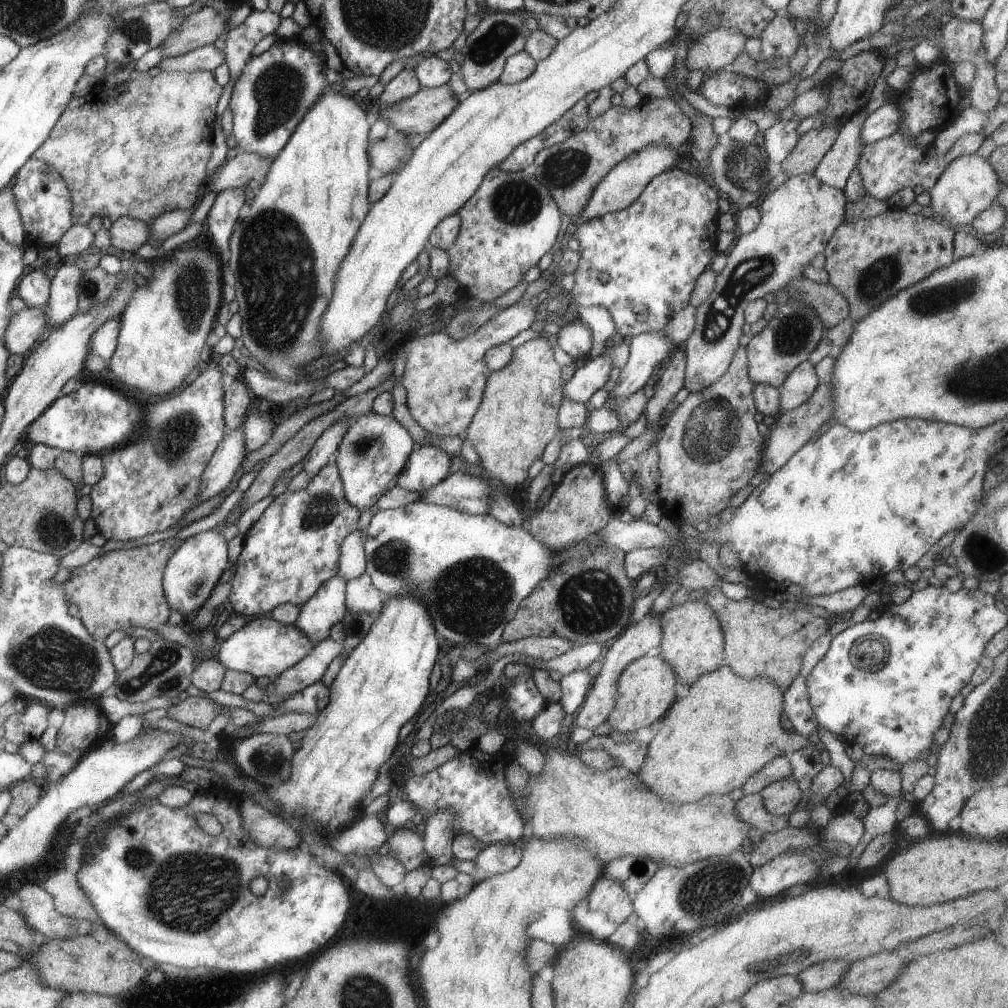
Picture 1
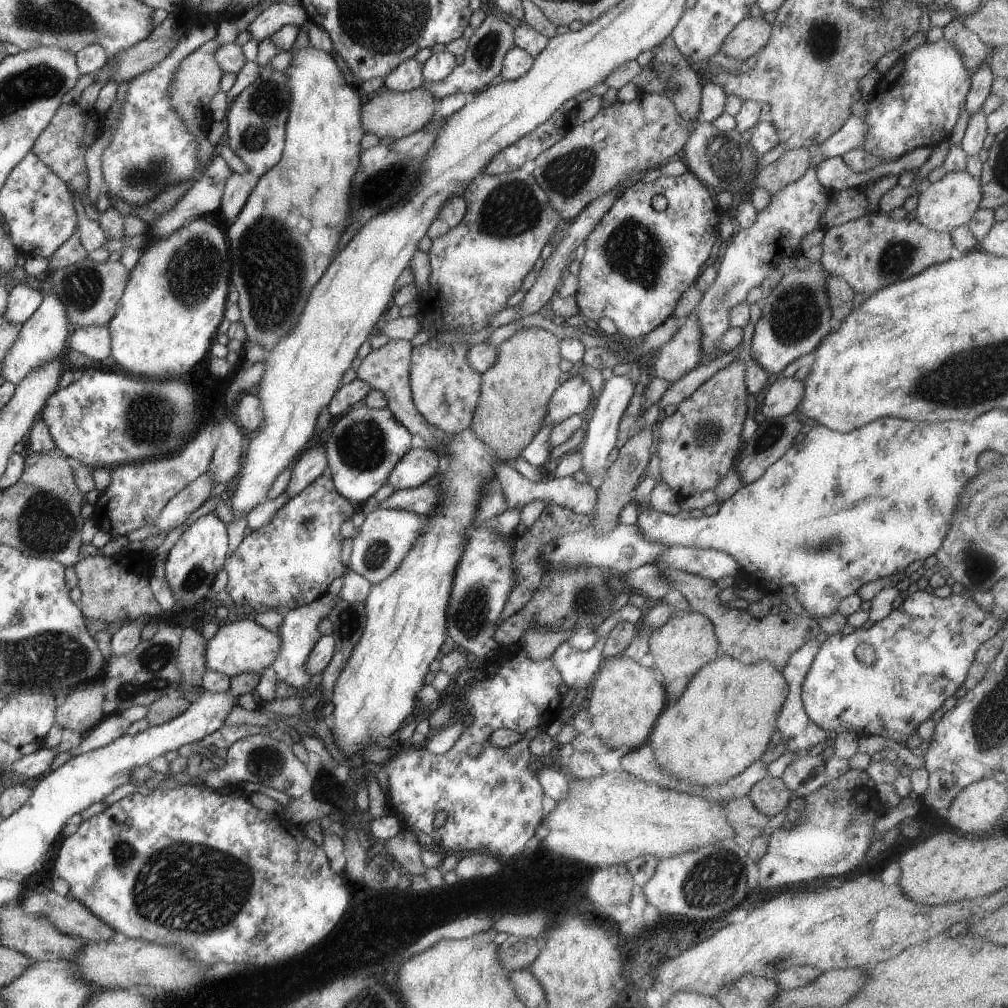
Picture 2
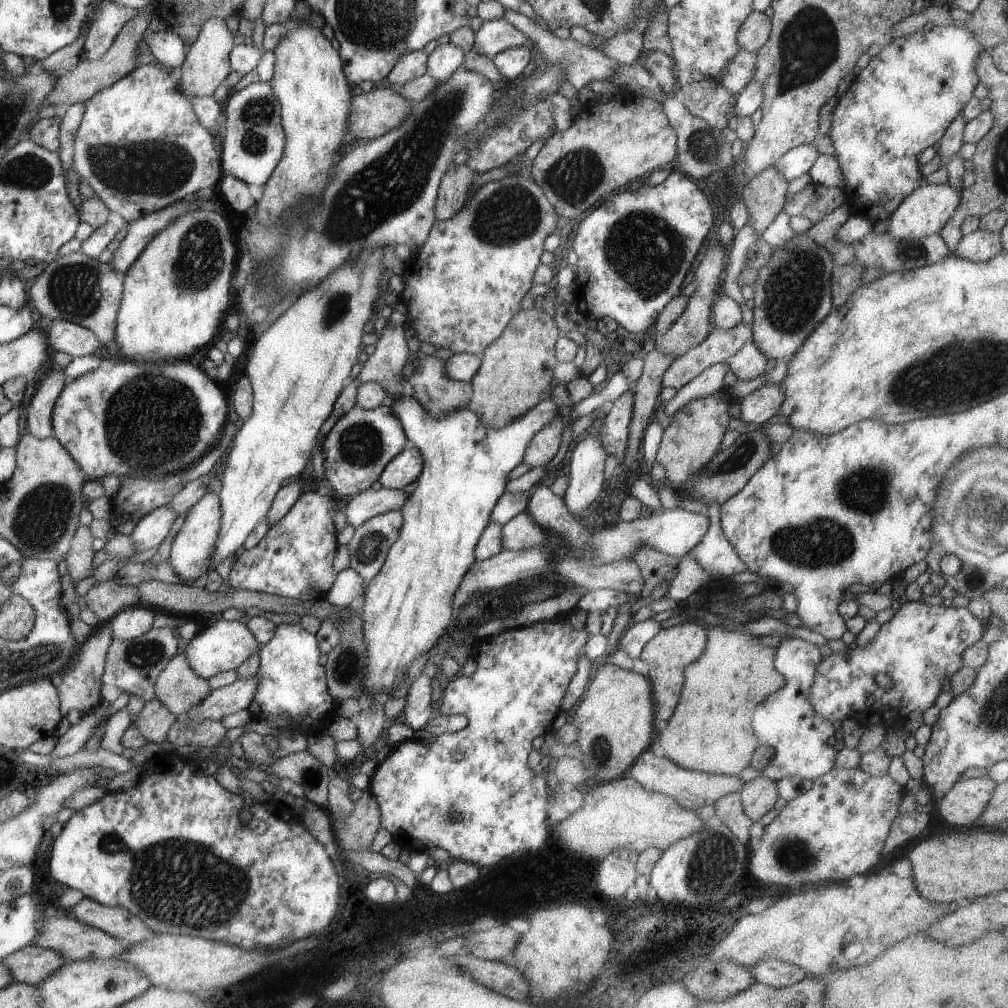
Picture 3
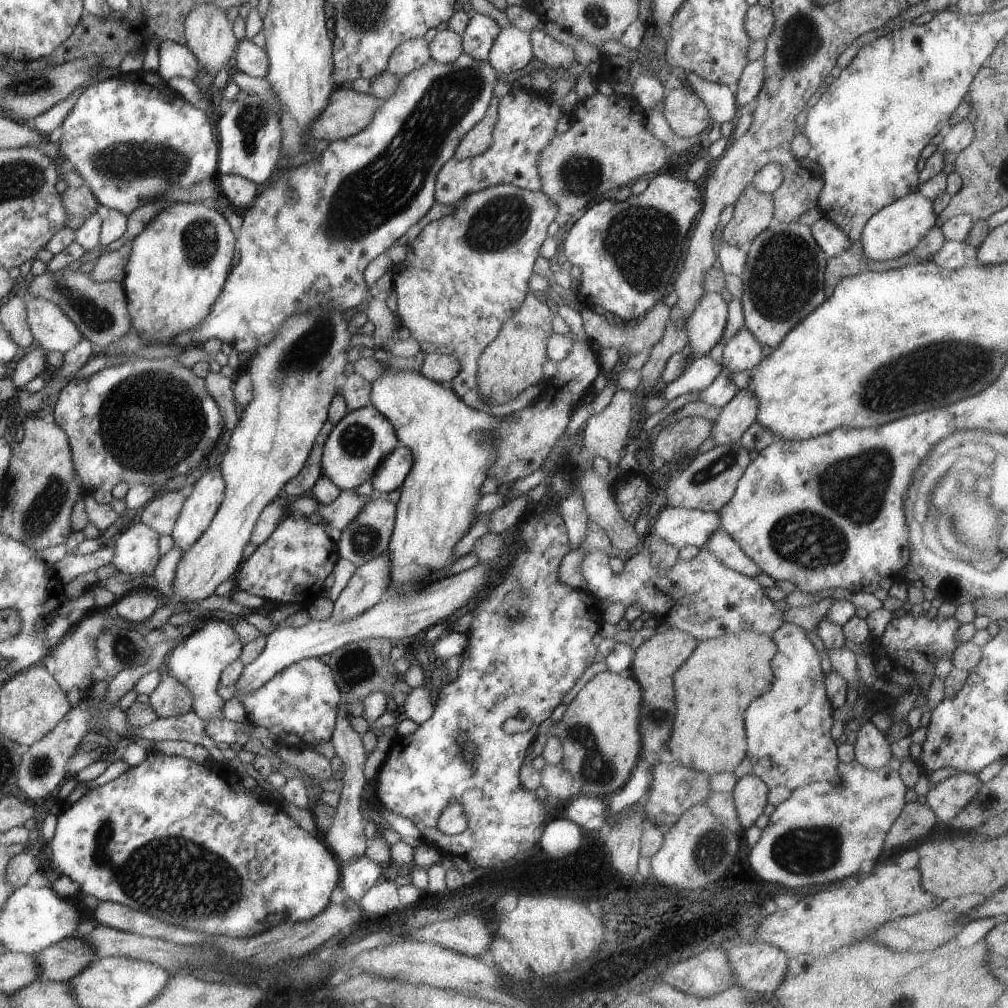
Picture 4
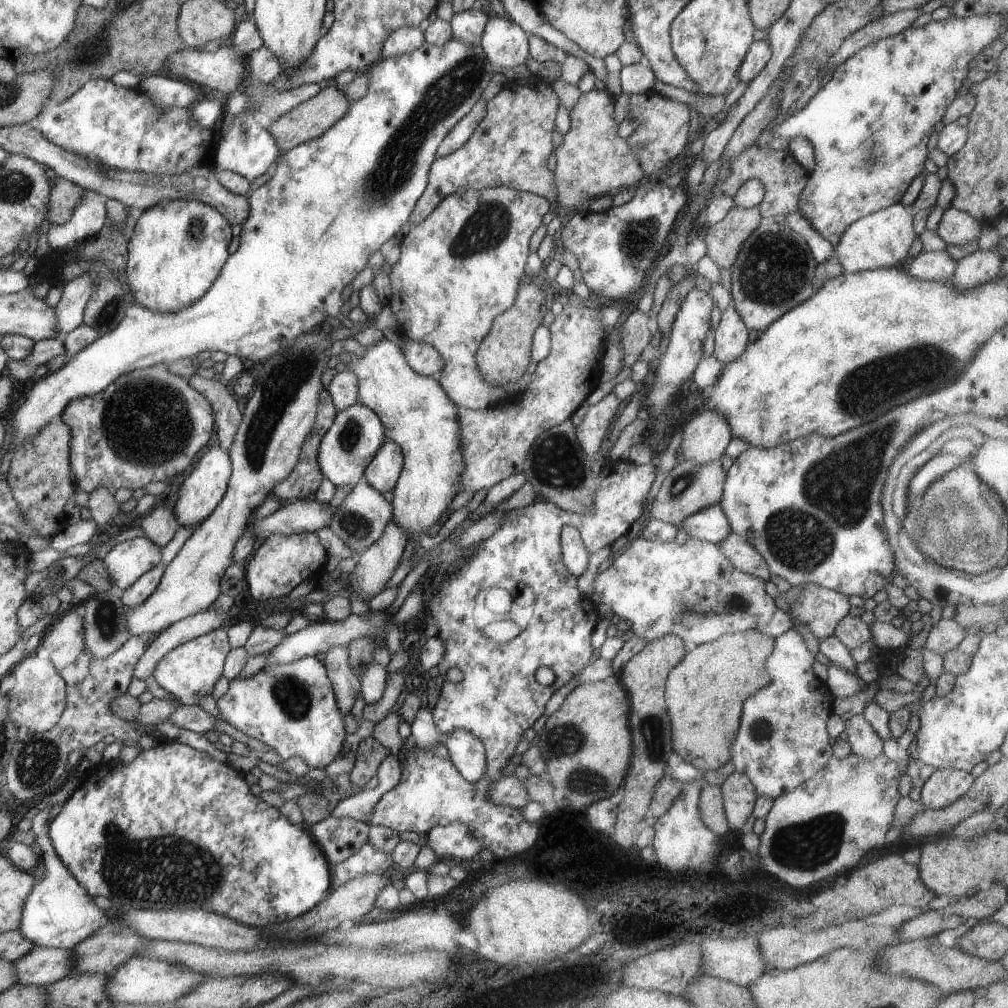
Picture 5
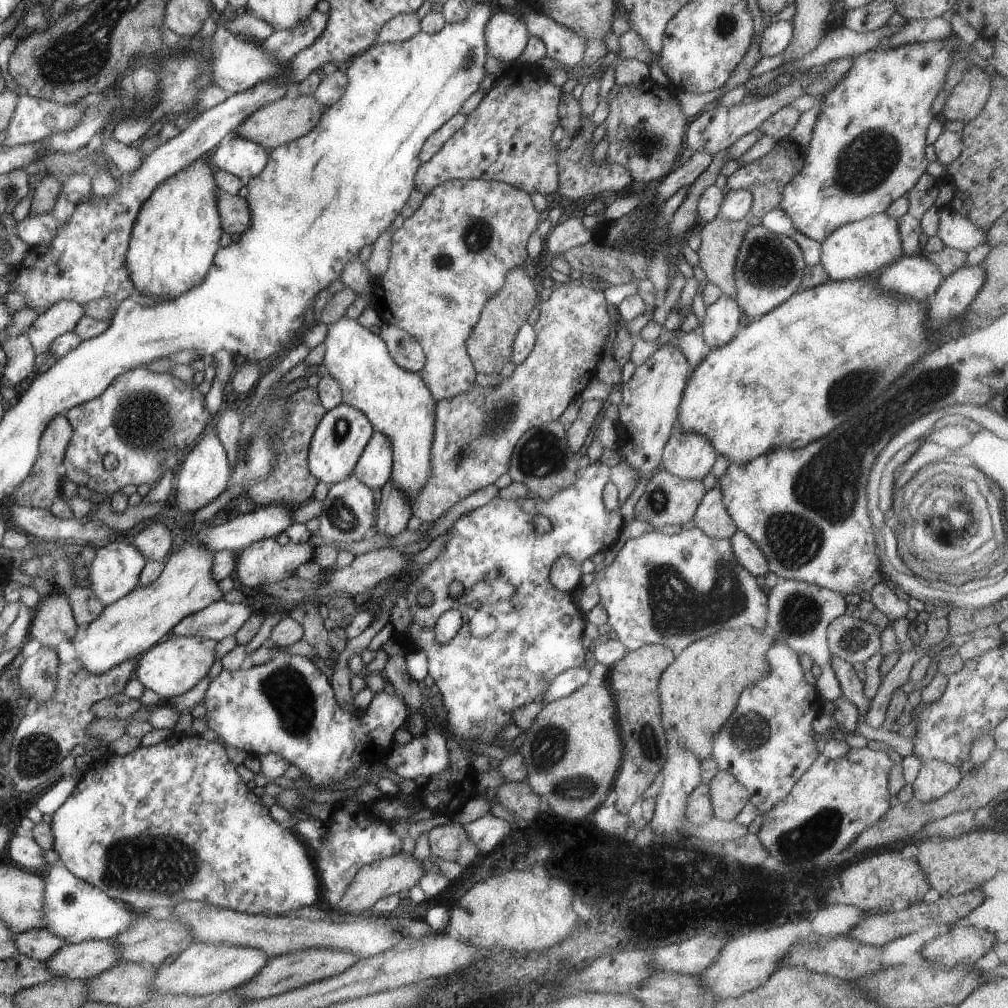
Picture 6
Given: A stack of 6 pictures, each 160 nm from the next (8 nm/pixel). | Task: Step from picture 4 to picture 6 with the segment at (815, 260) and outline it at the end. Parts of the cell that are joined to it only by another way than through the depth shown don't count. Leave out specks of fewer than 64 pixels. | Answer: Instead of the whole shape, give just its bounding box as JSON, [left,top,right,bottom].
[734,225,807,318]

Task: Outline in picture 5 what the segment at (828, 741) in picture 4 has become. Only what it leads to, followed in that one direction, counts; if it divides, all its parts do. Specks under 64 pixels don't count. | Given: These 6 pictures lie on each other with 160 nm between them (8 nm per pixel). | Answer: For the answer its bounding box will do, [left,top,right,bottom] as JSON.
[730,626,834,800]

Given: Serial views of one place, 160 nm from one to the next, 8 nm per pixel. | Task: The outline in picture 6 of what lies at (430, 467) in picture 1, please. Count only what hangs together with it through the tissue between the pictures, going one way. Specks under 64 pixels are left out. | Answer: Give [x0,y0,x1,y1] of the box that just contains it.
[353,431,393,490]

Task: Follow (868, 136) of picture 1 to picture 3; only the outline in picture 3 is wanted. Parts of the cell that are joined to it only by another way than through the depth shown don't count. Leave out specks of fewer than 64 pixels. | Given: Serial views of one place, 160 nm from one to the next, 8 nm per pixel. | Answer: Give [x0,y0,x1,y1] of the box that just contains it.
[772,143,822,182]

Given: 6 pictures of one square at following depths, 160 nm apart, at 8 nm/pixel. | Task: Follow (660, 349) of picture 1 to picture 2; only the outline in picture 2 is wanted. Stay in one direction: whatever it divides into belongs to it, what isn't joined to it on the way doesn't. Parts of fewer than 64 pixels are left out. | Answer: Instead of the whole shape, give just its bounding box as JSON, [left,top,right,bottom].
[582,375,635,488]

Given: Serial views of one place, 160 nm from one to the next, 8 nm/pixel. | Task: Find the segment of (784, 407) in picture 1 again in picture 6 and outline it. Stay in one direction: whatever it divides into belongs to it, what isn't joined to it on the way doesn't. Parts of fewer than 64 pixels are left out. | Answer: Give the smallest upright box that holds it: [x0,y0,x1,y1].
[662,431,718,480]

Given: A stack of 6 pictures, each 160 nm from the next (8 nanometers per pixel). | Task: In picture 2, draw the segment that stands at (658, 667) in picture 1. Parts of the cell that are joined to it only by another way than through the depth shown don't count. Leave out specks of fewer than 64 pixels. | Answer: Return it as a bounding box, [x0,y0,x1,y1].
[585,656,667,749]

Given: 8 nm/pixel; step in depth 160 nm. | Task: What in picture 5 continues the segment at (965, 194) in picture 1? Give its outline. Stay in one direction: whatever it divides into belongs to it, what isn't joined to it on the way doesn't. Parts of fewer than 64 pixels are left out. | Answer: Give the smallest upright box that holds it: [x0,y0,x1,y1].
[835,201,917,274]

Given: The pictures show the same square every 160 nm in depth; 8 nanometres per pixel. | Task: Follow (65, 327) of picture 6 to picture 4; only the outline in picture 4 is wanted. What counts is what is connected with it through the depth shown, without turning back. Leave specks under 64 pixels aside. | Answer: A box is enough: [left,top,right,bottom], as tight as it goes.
[90,239,133,283]

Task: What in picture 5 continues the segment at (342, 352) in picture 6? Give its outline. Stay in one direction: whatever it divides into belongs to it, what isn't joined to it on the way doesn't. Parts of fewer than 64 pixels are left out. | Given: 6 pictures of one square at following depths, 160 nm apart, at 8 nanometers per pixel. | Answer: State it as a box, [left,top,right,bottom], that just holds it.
[347,339,465,539]

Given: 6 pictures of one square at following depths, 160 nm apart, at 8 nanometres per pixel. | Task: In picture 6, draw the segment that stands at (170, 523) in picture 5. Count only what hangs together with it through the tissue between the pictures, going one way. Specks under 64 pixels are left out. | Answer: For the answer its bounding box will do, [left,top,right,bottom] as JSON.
[129,523,172,562]

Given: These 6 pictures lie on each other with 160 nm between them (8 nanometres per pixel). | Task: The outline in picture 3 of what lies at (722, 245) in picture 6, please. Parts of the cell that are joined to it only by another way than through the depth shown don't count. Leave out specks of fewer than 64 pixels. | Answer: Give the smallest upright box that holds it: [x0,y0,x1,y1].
[742,167,787,232]

